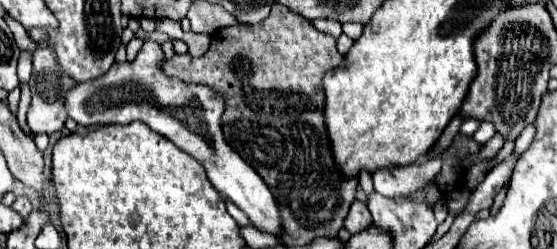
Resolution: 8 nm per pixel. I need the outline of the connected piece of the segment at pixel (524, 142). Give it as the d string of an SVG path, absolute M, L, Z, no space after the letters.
M535 123L529 124L516 139L513 153L516 155L521 155L524 151L526 151L532 143L535 134Z

